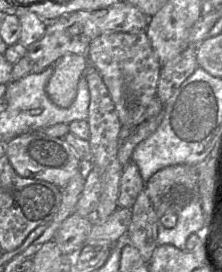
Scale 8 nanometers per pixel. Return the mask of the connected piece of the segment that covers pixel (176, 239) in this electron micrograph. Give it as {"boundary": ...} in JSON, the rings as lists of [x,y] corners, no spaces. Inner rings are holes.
{"boundary":[[[191,201],[177,215],[174,228],[165,228],[158,222],[158,245],[171,244],[180,250],[186,250],[186,242],[191,234],[197,233],[205,225],[205,216],[199,201]]]}

